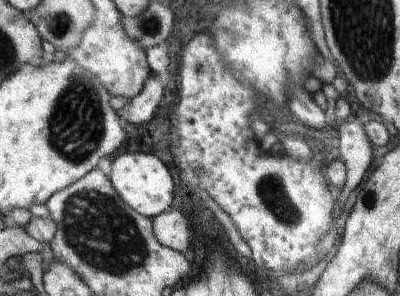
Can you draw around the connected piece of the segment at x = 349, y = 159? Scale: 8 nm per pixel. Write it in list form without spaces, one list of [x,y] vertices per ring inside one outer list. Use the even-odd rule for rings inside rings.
[[[362,114],[358,118],[350,118],[339,125],[339,152],[346,167],[346,182],[338,193],[341,205],[347,202],[348,196],[362,180],[372,162],[373,144],[364,132],[364,122],[367,116]]]

